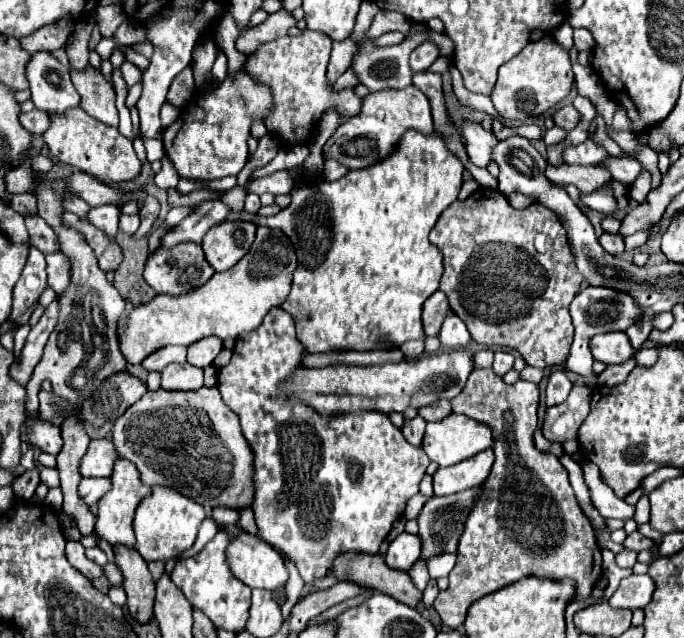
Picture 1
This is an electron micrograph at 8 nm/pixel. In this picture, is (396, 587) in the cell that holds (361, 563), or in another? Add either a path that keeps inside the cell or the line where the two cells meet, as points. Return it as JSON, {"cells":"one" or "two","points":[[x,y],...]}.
{"cells":"one","points":[[388,587]]}

